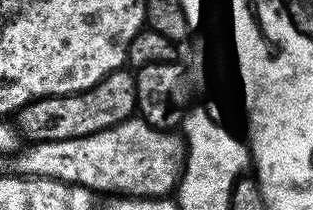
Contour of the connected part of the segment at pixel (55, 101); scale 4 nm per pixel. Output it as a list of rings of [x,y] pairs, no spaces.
[[[123,68],[114,70],[92,88],[82,90],[78,94],[49,94],[46,98],[34,99],[17,111],[16,130],[21,137],[23,134],[25,141],[30,144],[92,136],[104,128],[120,124],[125,118],[135,117],[137,104],[134,74]]]

